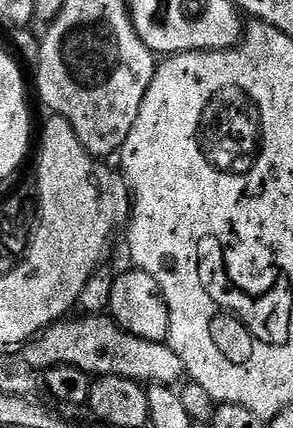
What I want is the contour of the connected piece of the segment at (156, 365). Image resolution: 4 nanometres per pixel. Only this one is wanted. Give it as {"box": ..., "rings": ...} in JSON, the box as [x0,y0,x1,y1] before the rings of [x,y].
{"box":[22,313,184,385],"rings":[[[91,313],[83,318],[87,319],[52,323],[22,348],[22,362],[31,369],[60,367],[64,363],[86,371],[92,377],[116,375],[122,379],[132,379],[140,385],[175,385],[184,378],[181,357],[177,357],[175,350],[166,342],[145,341],[130,335],[128,331],[122,331],[114,319],[99,313]]]}

